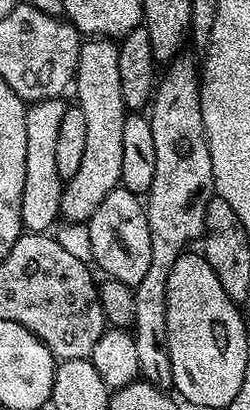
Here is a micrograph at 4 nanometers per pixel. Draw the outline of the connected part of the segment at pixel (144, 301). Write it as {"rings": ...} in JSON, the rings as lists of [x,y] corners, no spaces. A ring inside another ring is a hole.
{"rings":[[[187,52],[180,53],[178,58],[172,58],[166,63],[164,72],[158,79],[154,95],[149,103],[149,117],[151,119],[151,127],[153,128],[153,149],[157,155],[157,165],[153,172],[153,184],[145,195],[145,209],[147,212],[147,241],[151,243],[151,257],[147,260],[147,271],[145,272],[145,280],[134,283],[135,291],[135,307],[137,308],[137,316],[135,317],[135,325],[133,327],[133,337],[137,344],[137,364],[142,381],[153,384],[160,388],[171,386],[173,380],[173,360],[169,360],[169,324],[167,323],[167,285],[169,284],[169,272],[173,272],[173,264],[177,264],[177,260],[188,249],[187,242],[198,243],[203,236],[203,225],[205,224],[205,208],[209,208],[209,200],[216,197],[215,181],[213,180],[213,160],[209,156],[209,144],[207,143],[207,133],[205,132],[205,120],[201,116],[201,70],[193,59],[187,55]]]}

